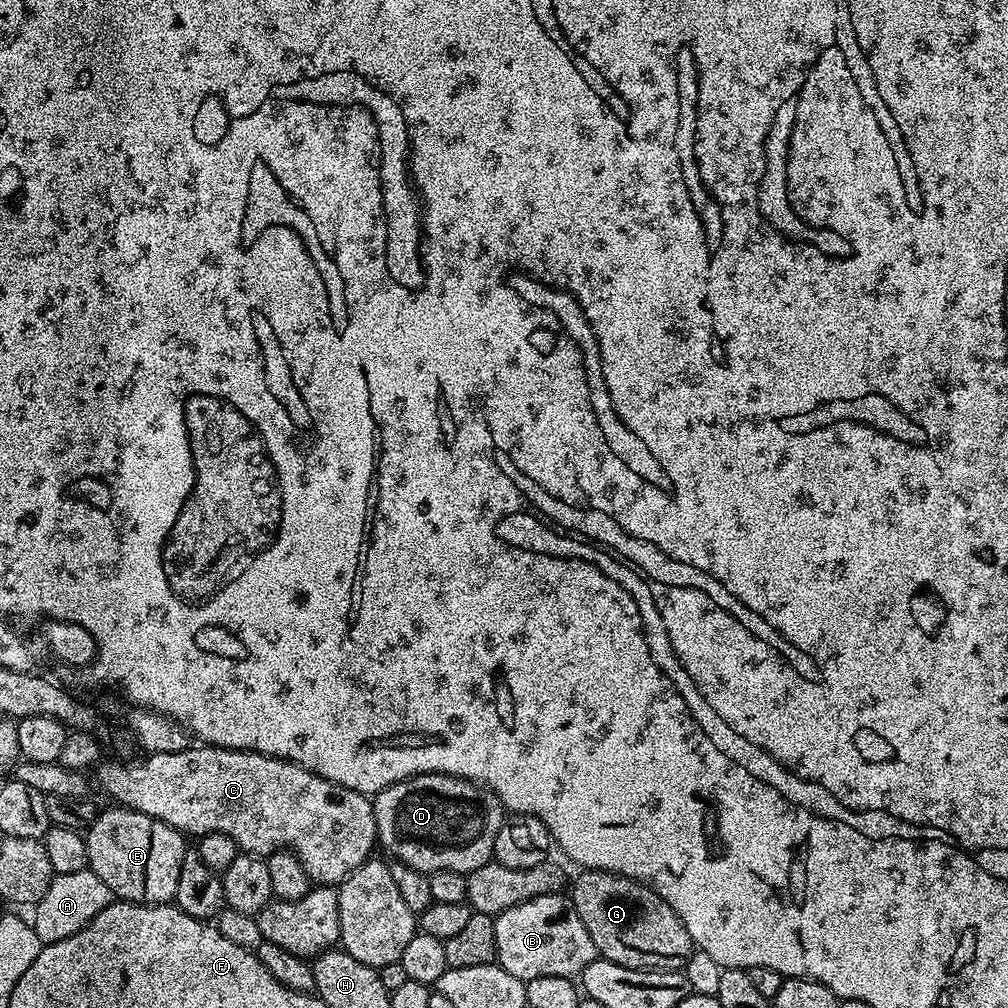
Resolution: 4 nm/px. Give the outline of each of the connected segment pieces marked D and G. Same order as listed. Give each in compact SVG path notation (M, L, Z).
M431 772L411 776L386 790L375 793L372 800L376 839L397 864L405 864L419 872L433 873L438 870L454 870L465 874L486 866L493 859L494 838L506 819L506 809L496 795L483 784Z
M584 870L579 874L572 884L570 899L603 959L627 968L683 969L694 951L692 939L678 914L654 889L612 872Z

